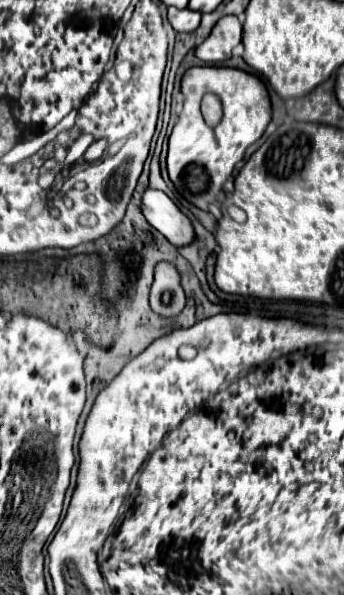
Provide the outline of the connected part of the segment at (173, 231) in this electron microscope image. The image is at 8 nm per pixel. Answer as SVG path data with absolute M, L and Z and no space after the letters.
M145 190L143 194L143 214L147 222L159 230L171 244L185 246L193 242L193 224L191 220L177 208L177 204L159 190Z

